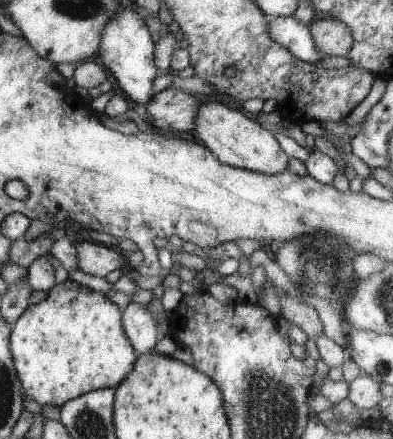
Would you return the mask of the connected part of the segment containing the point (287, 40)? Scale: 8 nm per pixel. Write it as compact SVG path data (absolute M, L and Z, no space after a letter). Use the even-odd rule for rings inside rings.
M269 17L269 37L288 49L297 59L316 64L326 58L315 47L309 25L303 25L293 17Z

